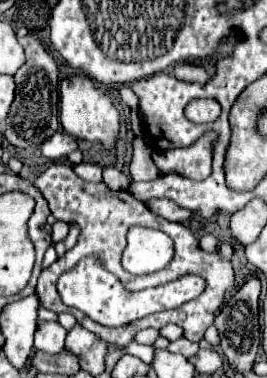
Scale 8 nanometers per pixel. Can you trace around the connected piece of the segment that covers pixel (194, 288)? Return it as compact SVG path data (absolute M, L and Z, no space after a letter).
M96 257L80 259L72 269L62 273L58 279L58 293L60 293L62 303L82 311L92 321L104 327L126 327L128 323L134 323L136 319L142 319L146 315L166 311L166 309L176 309L184 305L186 301L192 301L198 295L202 295L204 289L206 289L206 281L202 277L184 275L172 283L132 293L112 273L108 273L108 269Z

